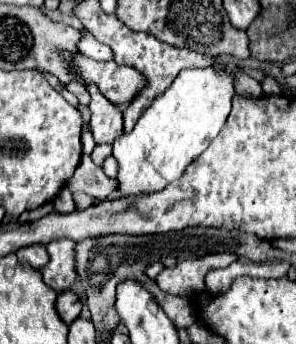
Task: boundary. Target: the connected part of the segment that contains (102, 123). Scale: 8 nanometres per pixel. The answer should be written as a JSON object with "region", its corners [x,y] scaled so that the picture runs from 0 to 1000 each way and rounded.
{"region":[[[318,247],[291,253],[311,294],[304,294],[304,381],[318,392],[324,416],[378,416],[385,398],[412,392],[412,328],[399,323],[399,311],[372,294],[358,294],[358,282],[345,282],[345,270],[331,270],[331,259],[318,259]]]}

